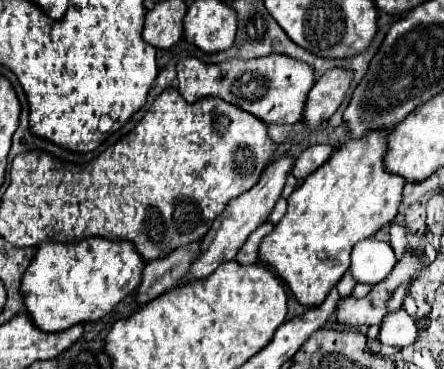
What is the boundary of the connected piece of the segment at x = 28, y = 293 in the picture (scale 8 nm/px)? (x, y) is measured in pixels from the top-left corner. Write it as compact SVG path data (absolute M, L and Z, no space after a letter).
M92 236L92 240L76 240L76 244L44 242L38 246L34 260L22 278L20 292L24 296L24 304L32 322L40 330L62 332L74 324L106 316L120 300L124 300L138 288L142 272L144 260L140 260L140 254L136 252L136 248L132 248L132 242L128 240L100 240L98 236Z

